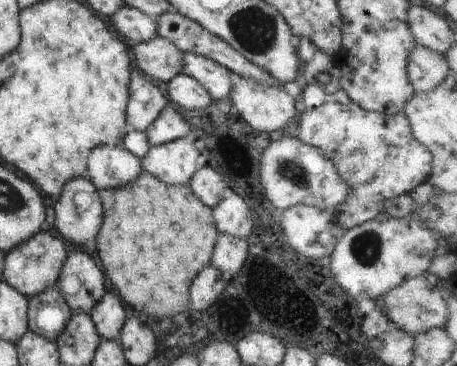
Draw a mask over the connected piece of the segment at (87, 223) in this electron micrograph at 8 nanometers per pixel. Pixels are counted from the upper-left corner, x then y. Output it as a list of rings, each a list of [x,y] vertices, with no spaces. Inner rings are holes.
[[[70,180],[53,205],[54,222],[62,238],[76,246],[96,238],[102,224],[102,204],[91,181]]]

